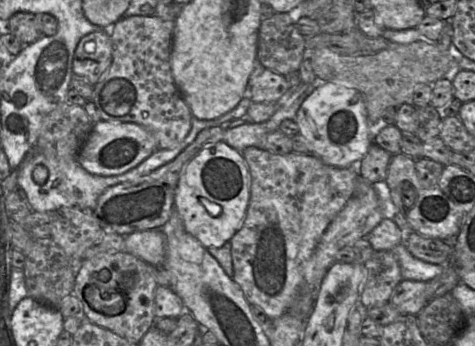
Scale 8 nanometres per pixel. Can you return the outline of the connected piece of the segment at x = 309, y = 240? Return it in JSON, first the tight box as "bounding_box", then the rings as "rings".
{"bounding_box":[230,147,359,320],"rings":[[[247,147],[241,152],[250,172],[251,186],[246,215],[230,240],[232,279],[248,303],[262,308],[269,319],[273,320],[292,307],[302,288],[315,290],[317,299],[328,269],[315,268],[315,249],[329,224],[354,194],[359,173],[357,165],[345,168],[330,166],[311,153],[275,154],[258,147]]]}

